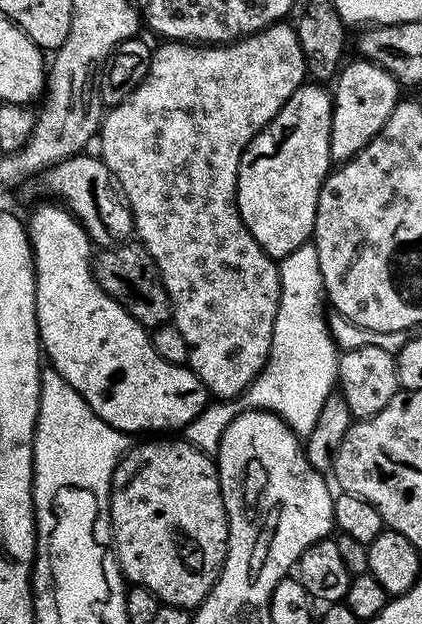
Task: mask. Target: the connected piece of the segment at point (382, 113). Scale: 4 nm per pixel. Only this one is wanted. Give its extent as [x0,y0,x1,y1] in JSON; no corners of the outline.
[330,57,403,164]

